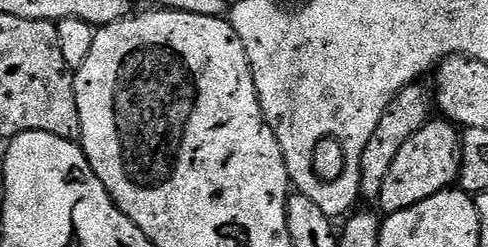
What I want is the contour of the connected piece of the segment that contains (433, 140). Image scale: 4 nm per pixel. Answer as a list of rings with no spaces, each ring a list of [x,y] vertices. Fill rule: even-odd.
[[[445,118],[431,119],[423,128],[416,130],[408,142],[396,154],[392,161],[392,167],[384,178],[384,187],[380,189],[376,204],[383,208],[383,213],[389,214],[408,210],[408,206],[416,206],[416,202],[424,202],[424,198],[432,198],[432,194],[440,194],[446,191],[459,179],[462,170],[462,138],[459,129]]]

